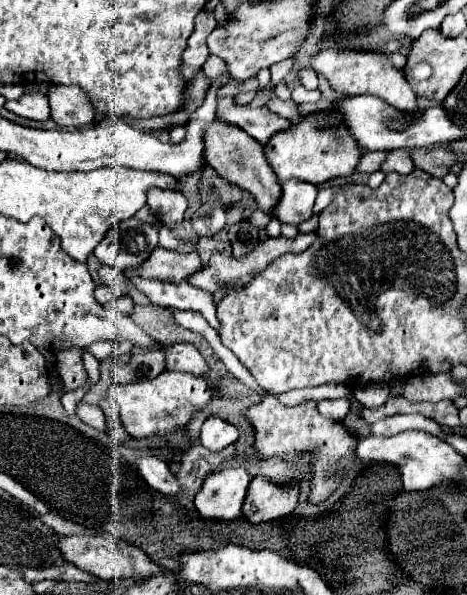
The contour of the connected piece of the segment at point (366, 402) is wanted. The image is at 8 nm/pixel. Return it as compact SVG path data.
M374 383L372 387L368 385L366 389L356 389L356 391L354 391L358 403L364 405L364 407L378 407L378 405L384 405L386 399L388 399L388 393L390 393L390 389L388 389L386 385L382 387L380 383Z

